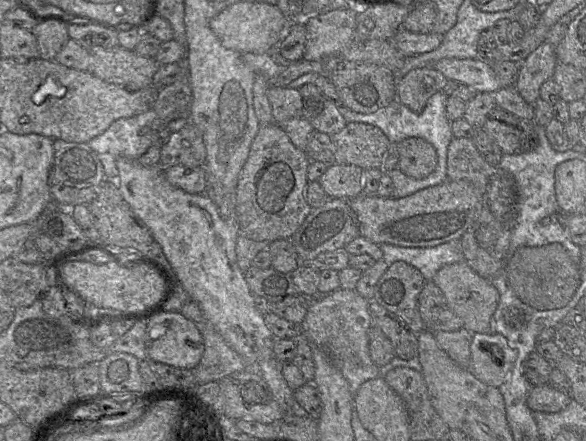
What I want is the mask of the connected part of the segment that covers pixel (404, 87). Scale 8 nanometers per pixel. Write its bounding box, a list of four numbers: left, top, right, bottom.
[396,67,447,113]

